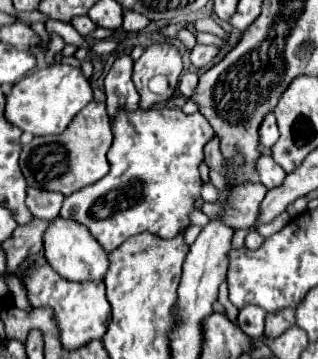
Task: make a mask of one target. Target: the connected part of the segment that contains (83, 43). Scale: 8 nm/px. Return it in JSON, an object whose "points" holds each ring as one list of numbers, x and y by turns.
{"points":[[48,19,46,21,46,31,52,31,52,33,58,33,68,45,74,45,77,48,86,48,91,50,92,45,84,39,84,37,80,37,76,31,74,31,74,27,72,25,68,25,68,23,60,23,60,21,52,21,52,19]]}

